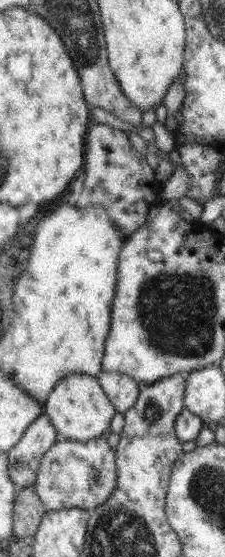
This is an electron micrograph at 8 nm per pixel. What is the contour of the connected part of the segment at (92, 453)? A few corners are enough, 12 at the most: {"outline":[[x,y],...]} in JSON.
{"outline":[[103,435],[56,441],[33,488],[46,511],[90,511],[112,496]]}

